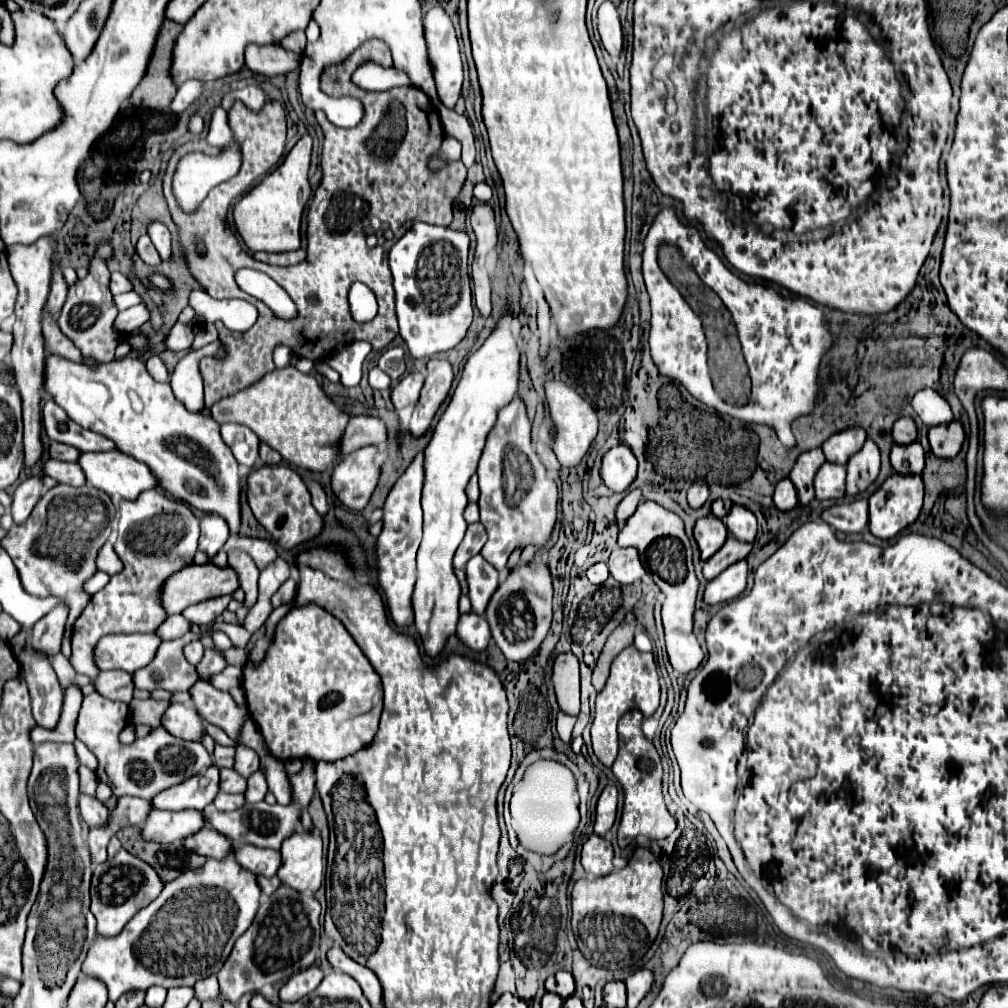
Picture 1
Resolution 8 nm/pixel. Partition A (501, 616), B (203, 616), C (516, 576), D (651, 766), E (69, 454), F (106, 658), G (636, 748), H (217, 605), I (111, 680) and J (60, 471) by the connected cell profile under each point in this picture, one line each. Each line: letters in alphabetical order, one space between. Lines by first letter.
A C
B H
D G
E
F
I
J

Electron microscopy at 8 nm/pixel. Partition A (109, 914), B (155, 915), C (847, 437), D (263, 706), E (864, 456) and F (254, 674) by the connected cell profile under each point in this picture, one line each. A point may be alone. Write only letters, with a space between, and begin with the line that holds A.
A
B
C
D F
E

